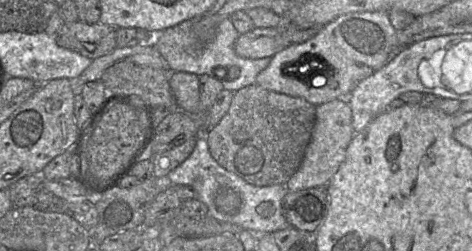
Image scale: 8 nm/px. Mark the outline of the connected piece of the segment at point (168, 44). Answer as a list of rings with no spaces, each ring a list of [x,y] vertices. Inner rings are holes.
[[[230,18],[223,19],[217,26],[212,39],[204,43],[195,41],[193,23],[194,20],[182,21],[156,34],[150,42],[167,61],[170,72],[189,72],[196,75],[213,73],[221,79],[223,89],[232,92],[256,83],[257,75],[269,65],[271,57],[248,59],[238,56],[234,51],[234,45],[240,33]]]

